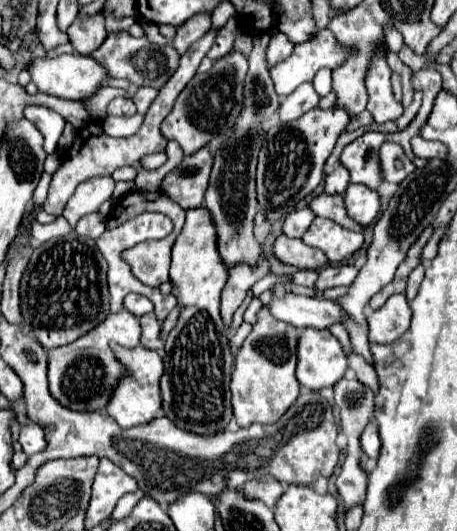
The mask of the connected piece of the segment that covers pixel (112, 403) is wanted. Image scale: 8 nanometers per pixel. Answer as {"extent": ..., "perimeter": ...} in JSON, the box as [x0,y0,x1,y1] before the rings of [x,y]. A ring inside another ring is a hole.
{"extent":[106,346,164,428],"perimeter":[[[144,346],[138,348],[112,348],[116,352],[116,360],[124,364],[124,376],[120,376],[120,384],[116,384],[116,392],[112,392],[112,400],[108,400],[106,412],[122,426],[122,428],[132,428],[138,424],[146,424],[154,418],[154,414],[162,406],[160,398],[160,386],[158,380],[164,372],[162,368],[162,358],[158,352],[148,350]]]}

